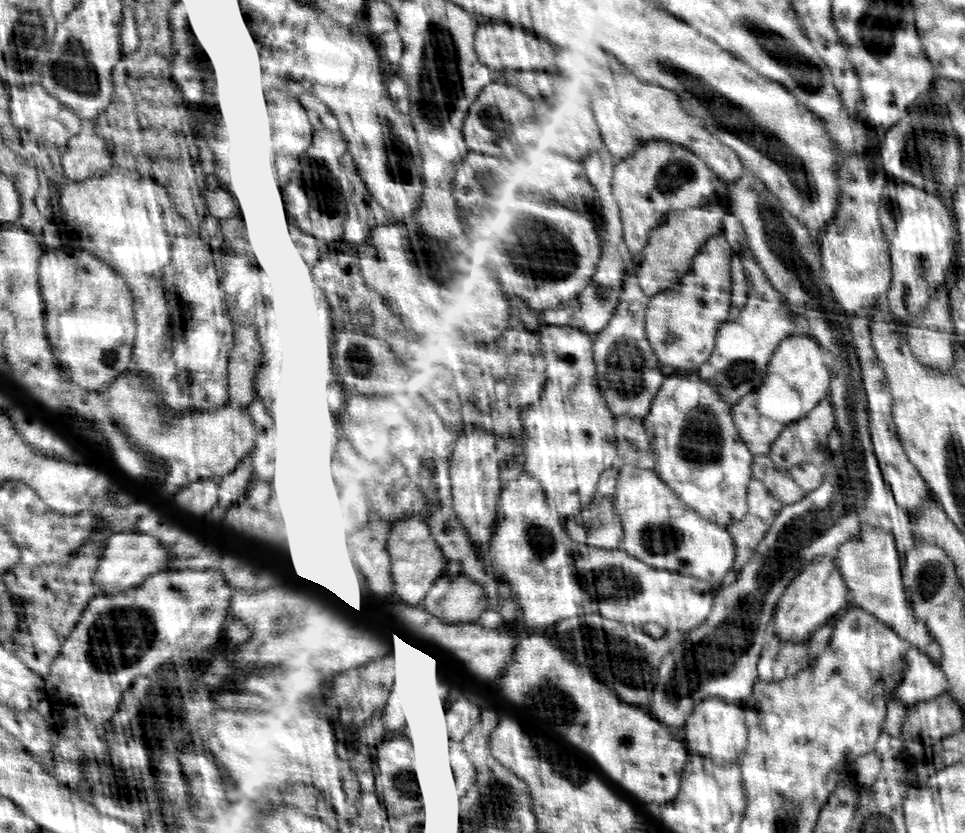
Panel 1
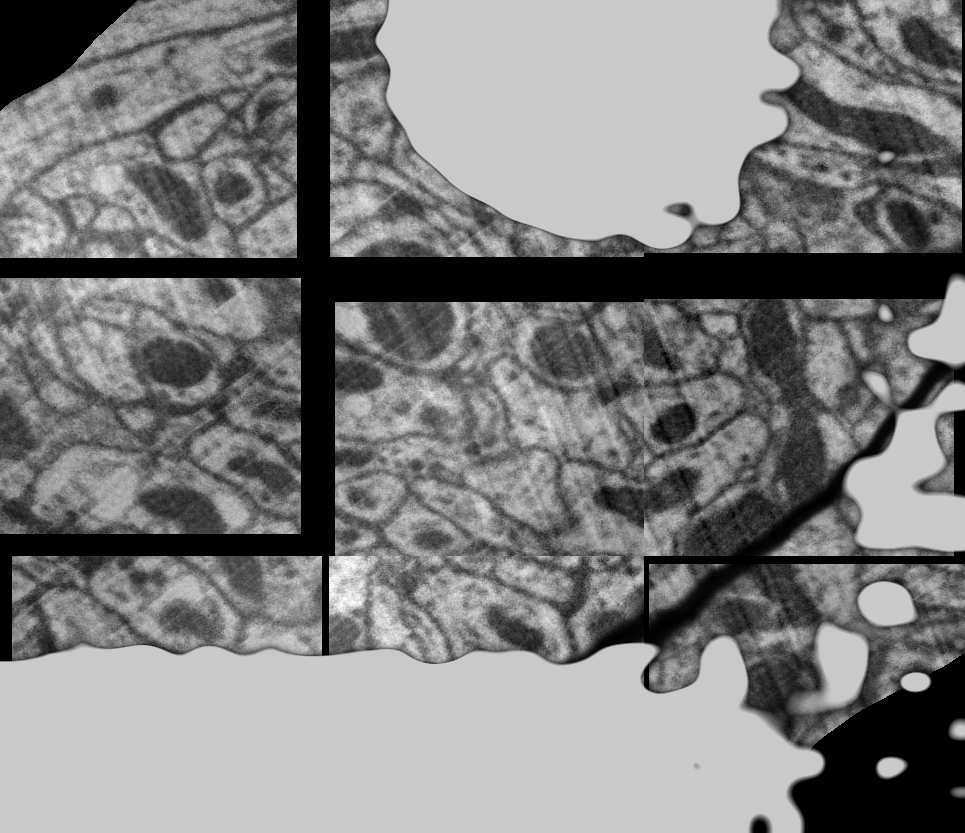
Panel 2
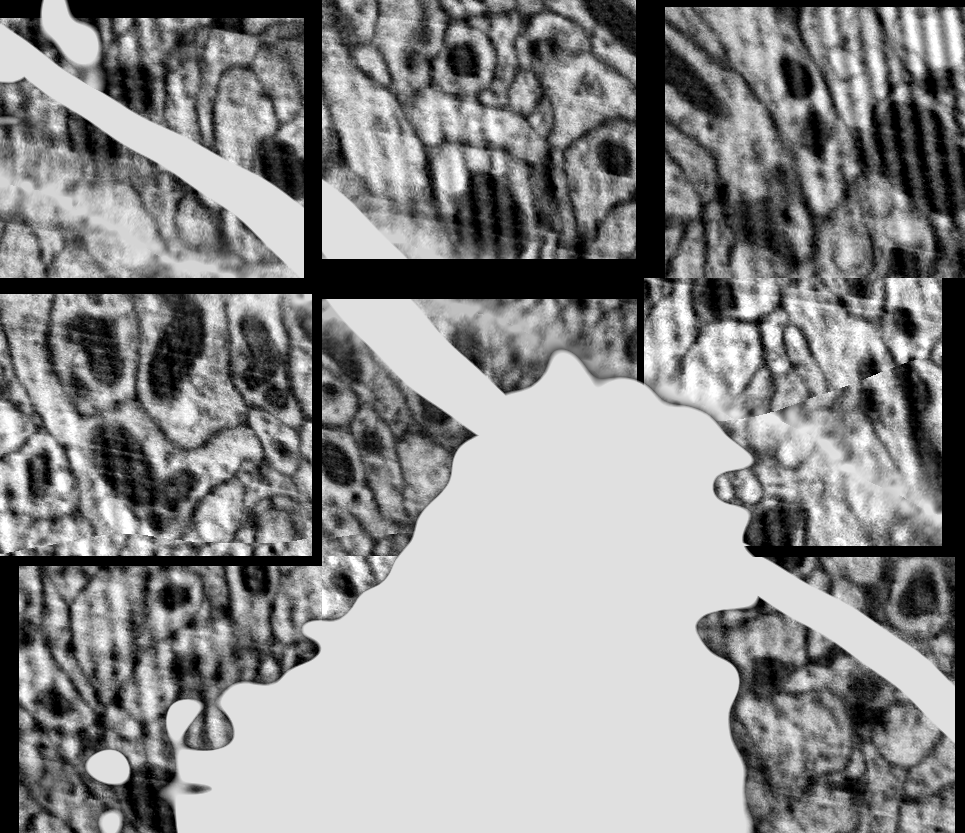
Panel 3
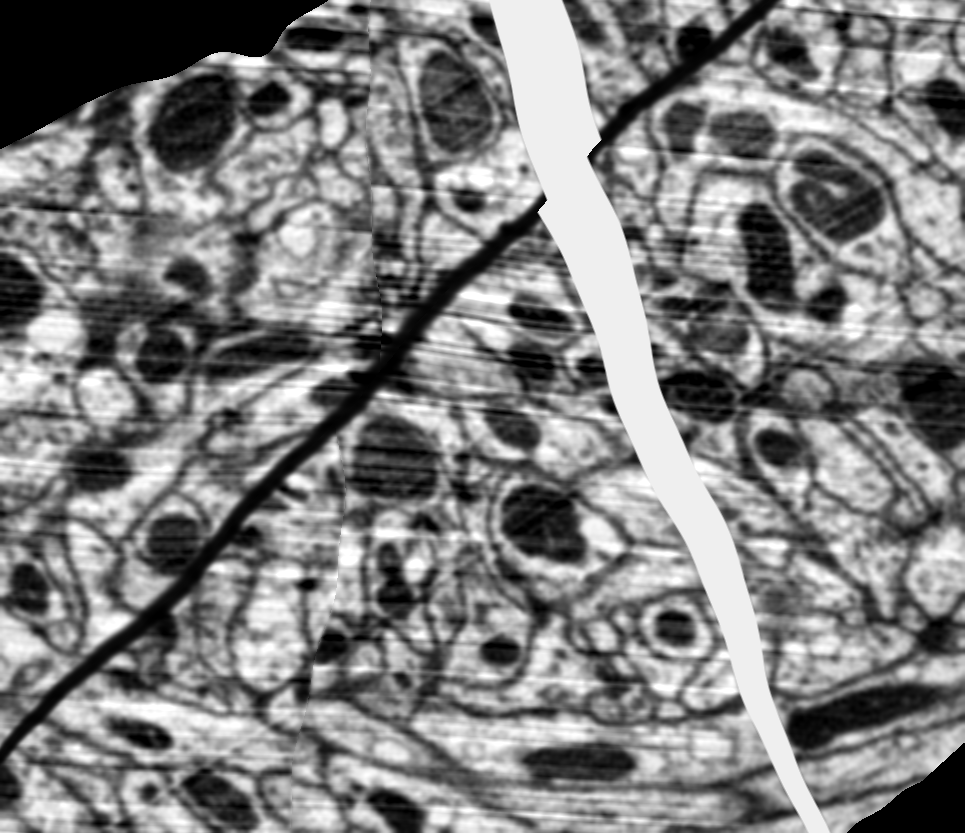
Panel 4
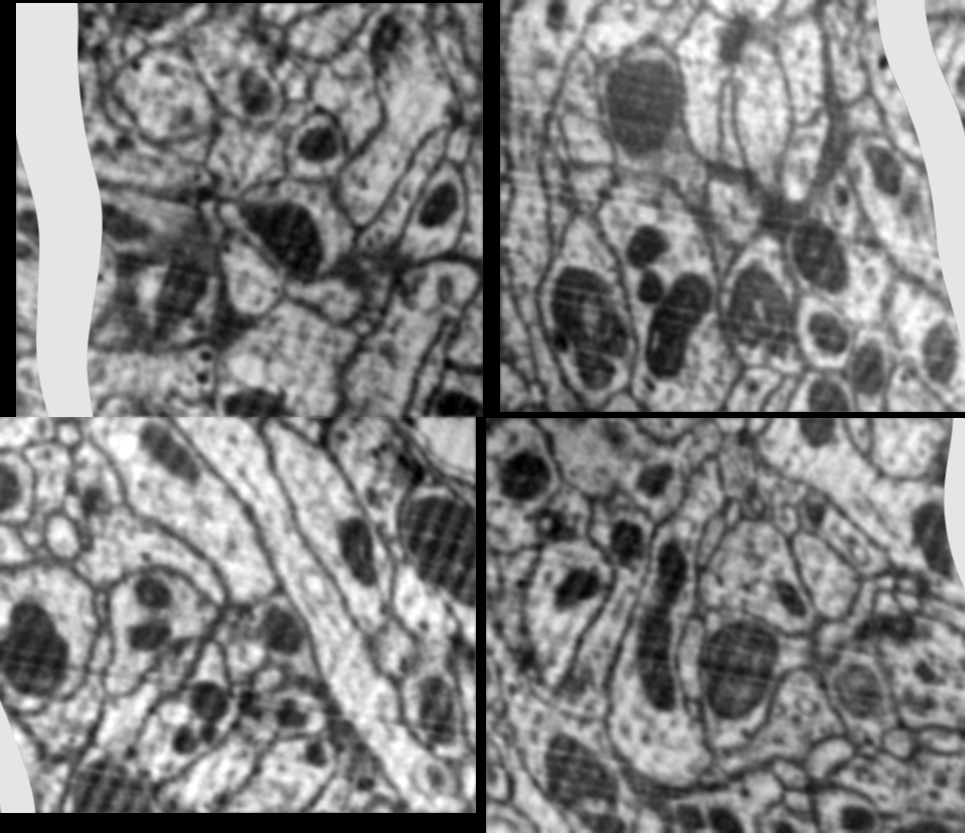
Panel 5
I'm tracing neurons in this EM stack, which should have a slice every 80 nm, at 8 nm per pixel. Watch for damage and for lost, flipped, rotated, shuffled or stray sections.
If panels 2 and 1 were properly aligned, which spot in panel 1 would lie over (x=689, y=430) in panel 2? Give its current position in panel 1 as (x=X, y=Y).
(x=655, y=552)

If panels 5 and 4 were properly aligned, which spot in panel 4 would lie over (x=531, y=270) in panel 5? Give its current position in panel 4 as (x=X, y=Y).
(x=914, y=191)

